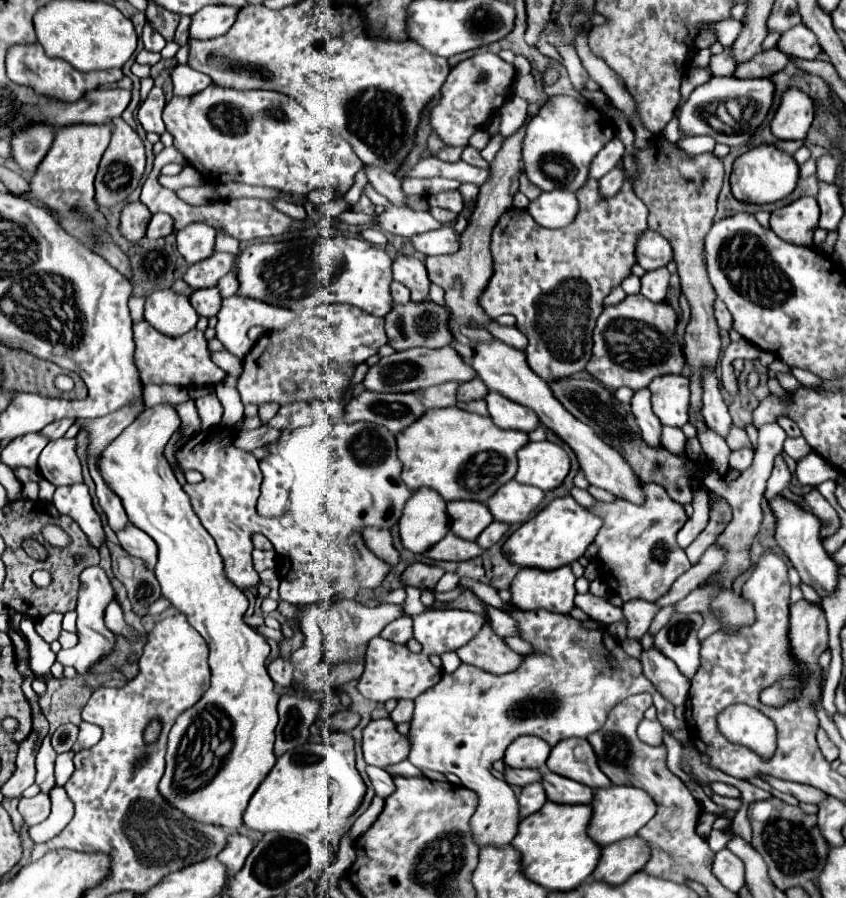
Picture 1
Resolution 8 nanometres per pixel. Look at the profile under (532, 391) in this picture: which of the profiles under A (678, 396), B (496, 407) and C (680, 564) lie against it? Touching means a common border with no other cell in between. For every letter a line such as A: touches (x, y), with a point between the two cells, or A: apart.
A: apart
B: touches (518, 403)
C: touches (632, 501)

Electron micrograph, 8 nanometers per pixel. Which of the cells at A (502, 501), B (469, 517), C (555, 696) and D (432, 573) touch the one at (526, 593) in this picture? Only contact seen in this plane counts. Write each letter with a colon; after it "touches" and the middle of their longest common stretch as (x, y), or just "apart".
A: apart
B: apart
C: touches (543, 609)
D: apart

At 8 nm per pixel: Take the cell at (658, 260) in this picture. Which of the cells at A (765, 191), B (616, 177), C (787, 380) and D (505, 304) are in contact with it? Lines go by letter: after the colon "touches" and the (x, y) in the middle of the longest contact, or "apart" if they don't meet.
A: apart
B: apart
C: apart
D: touches (634, 244)

